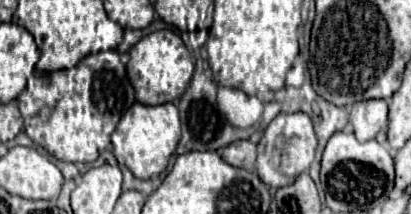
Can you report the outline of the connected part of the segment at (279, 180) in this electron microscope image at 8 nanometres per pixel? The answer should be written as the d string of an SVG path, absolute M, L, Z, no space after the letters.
M304 112L294 114L278 114L268 128L264 130L262 140L258 142L258 158L256 158L256 172L260 180L272 188L282 188L292 184L300 172L306 172L314 160L316 152L316 134L312 128L312 120Z

